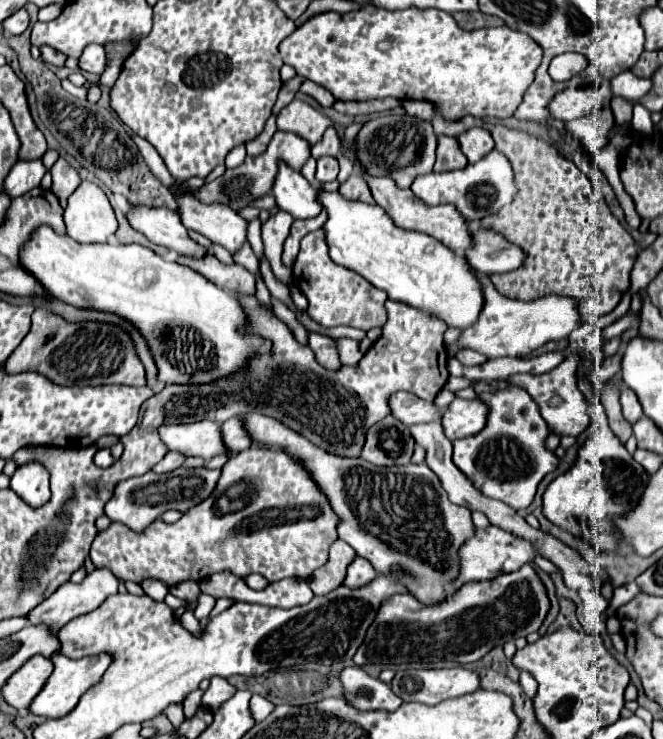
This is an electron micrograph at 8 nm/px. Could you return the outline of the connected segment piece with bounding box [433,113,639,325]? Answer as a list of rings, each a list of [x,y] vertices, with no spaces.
[[[437,113],[433,117],[433,129],[437,135],[445,135],[445,131],[467,131],[473,127],[483,127],[493,135],[495,149],[499,153],[503,153],[513,167],[515,187],[517,187],[515,199],[509,205],[505,205],[503,209],[499,209],[499,213],[483,217],[479,227],[495,229],[507,241],[511,241],[527,251],[527,265],[523,265],[523,269],[517,269],[511,275],[491,277],[491,283],[505,297],[519,299],[519,301],[533,301],[535,297],[543,297],[547,293],[571,295],[579,301],[579,313],[581,313],[583,321],[589,325],[595,325],[601,315],[611,313],[619,305],[623,293],[629,289],[629,275],[631,275],[635,259],[639,255],[637,243],[621,227],[617,217],[609,211],[605,197],[593,189],[589,177],[585,173],[581,173],[575,167],[575,163],[561,157],[555,147],[551,147],[545,141],[531,137],[527,133],[513,131],[503,125],[491,125],[477,117],[463,117],[463,121],[443,121],[443,117],[439,117]]]

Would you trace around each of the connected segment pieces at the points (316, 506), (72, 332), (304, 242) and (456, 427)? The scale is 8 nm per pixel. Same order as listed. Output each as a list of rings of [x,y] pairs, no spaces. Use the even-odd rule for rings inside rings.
[[[251,445],[223,465],[215,491],[205,501],[183,513],[177,523],[155,519],[143,533],[131,533],[123,523],[111,523],[105,531],[97,533],[89,557],[97,569],[109,569],[117,579],[133,581],[137,585],[145,579],[157,579],[167,587],[173,587],[187,579],[203,581],[205,577],[223,571],[231,571],[241,579],[249,573],[261,573],[267,581],[281,581],[285,577],[307,579],[327,561],[329,547],[337,539],[335,525],[337,517],[331,513],[327,499],[319,495],[319,489],[315,489],[315,483],[295,459],[281,451]]]
[[[37,309],[31,317],[31,331],[5,363],[7,373],[35,371],[55,385],[145,385],[145,369],[139,363],[131,339],[121,327],[101,323],[67,323],[65,319]]]
[[[323,229],[311,231],[311,233],[307,233],[301,239],[301,251],[299,251],[299,255],[295,259],[295,265],[293,265],[293,283],[303,291],[303,295],[309,301],[307,315],[313,321],[317,321],[319,325],[323,325],[323,327],[345,325],[345,327],[355,327],[355,329],[369,331],[373,327],[383,327],[385,321],[387,321],[387,313],[385,313],[385,307],[383,307],[387,295],[381,289],[375,289],[369,281],[363,281],[363,277],[359,277],[355,271],[343,269],[341,265],[337,265],[337,263],[331,261],[331,257],[329,257],[329,245],[327,245],[327,237],[325,237]]]
[[[455,399],[441,417],[445,437],[449,441],[465,439],[479,433],[487,421],[487,407],[477,399]]]

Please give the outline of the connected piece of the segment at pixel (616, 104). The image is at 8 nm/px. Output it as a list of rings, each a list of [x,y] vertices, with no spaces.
[[[613,97],[613,101],[611,101],[611,109],[613,109],[615,121],[617,121],[619,125],[631,121],[631,103],[629,103],[629,101],[623,101],[621,97]]]

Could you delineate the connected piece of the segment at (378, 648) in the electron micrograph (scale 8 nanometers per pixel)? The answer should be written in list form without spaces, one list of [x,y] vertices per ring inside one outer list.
[[[523,565],[513,573],[501,573],[489,581],[469,581],[439,605],[419,605],[411,595],[397,593],[385,599],[377,609],[353,661],[355,665],[413,661],[473,663],[499,641],[513,641],[537,631],[547,611],[549,599],[545,587],[531,565]]]

